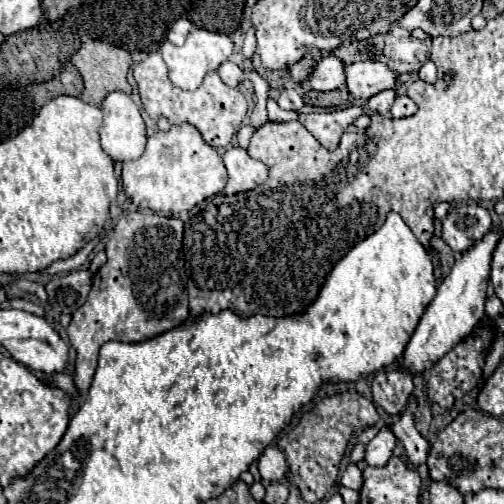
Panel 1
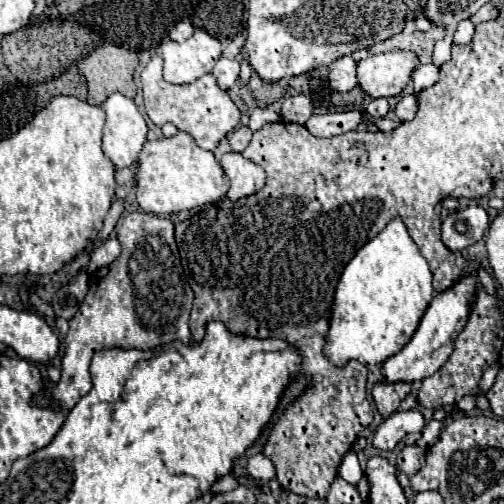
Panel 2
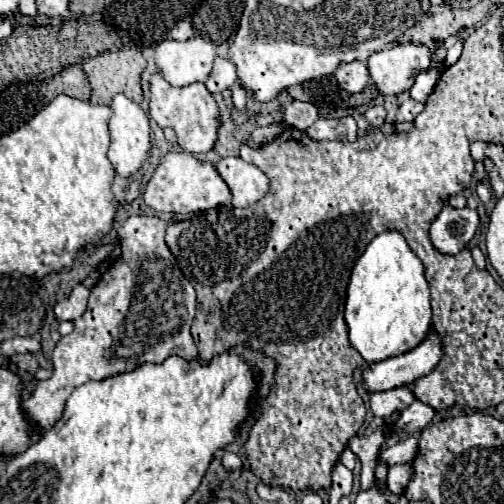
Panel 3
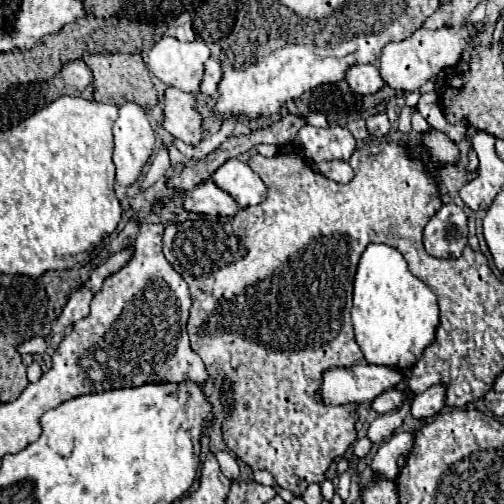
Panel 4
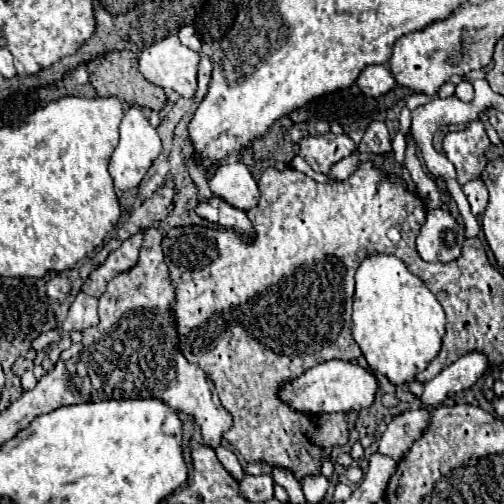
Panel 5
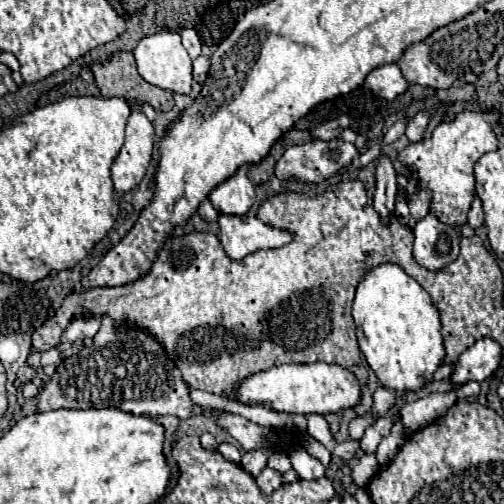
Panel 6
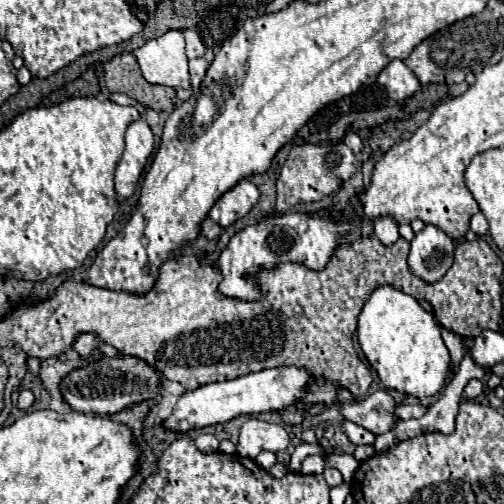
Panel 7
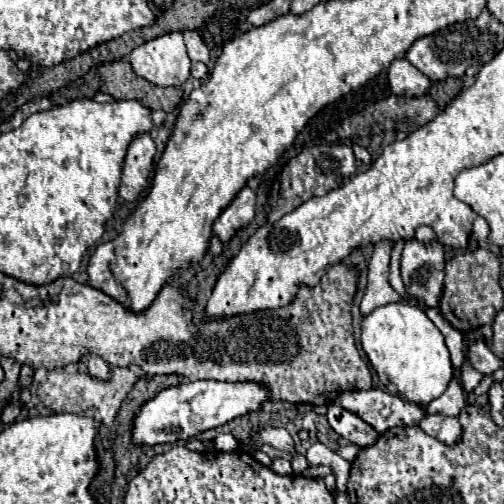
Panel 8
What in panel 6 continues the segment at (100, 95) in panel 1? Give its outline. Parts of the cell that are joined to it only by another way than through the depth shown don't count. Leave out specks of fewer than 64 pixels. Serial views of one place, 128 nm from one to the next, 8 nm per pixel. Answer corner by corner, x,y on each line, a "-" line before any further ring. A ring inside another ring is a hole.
116,52
108,60
90,66
96,86
104,98
120,96
124,100
138,100
150,104
156,112
168,112
174,106
172,92
148,84
138,72
132,52

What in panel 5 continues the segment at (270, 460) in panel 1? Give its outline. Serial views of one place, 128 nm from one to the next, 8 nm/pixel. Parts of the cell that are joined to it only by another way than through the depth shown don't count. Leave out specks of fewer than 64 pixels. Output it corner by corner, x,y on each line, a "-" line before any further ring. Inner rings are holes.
218,446
218,448
216,448
216,456
218,456
218,460
222,462
222,466
224,466
224,468
230,472
230,476
232,476
234,480
238,480
238,482
240,482
240,480
244,478
242,466
240,466
240,462
232,450

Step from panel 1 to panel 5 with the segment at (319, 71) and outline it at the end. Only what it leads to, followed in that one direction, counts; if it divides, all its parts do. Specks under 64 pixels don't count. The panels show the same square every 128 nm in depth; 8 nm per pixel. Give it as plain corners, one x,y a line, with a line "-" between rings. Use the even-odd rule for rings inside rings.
366,66
360,76
356,78
358,88
366,94
366,96
382,96
388,90
394,88
396,80
392,78
390,70
386,66

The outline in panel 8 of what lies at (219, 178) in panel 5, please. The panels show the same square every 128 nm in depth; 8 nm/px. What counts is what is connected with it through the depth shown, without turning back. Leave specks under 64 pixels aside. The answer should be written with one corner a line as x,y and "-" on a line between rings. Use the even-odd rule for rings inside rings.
244,186
236,198
220,212
220,216
216,218
212,230
214,234
222,240
228,242
238,228
242,228
244,224
248,224
254,218
254,208
256,208
256,194

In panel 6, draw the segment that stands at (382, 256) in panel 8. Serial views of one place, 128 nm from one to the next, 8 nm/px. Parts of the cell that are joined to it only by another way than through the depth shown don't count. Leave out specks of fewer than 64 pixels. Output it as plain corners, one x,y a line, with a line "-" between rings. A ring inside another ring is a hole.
380,154
376,162
376,192
374,192
374,208
380,212
380,218
388,222
388,216
394,212
396,198
396,170
388,154

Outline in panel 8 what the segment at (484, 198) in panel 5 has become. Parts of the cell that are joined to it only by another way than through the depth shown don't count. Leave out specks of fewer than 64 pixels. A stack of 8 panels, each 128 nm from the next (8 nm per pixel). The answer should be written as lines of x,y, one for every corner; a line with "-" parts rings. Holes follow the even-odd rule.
478,216
478,218
474,220
474,230
472,230
472,236
474,236
478,242
486,242
488,234
490,234
488,222
486,222
482,216

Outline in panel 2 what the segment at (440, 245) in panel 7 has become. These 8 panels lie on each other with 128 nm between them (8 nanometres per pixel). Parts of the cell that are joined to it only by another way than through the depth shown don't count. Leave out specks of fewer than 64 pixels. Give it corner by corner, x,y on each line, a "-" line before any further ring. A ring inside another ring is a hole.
470,204
464,210
450,212
442,222
442,242
452,252
464,250
476,244
488,230
488,226
490,222
486,210
478,204

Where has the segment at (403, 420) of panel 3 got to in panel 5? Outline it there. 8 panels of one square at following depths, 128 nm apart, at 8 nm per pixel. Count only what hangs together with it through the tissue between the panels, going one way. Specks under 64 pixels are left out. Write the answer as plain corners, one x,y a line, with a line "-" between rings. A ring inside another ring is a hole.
480,352
466,354
446,370
442,370
436,378
426,382
420,402
426,408
436,408
456,392
474,386
484,376
486,370
488,370
488,360
484,354

